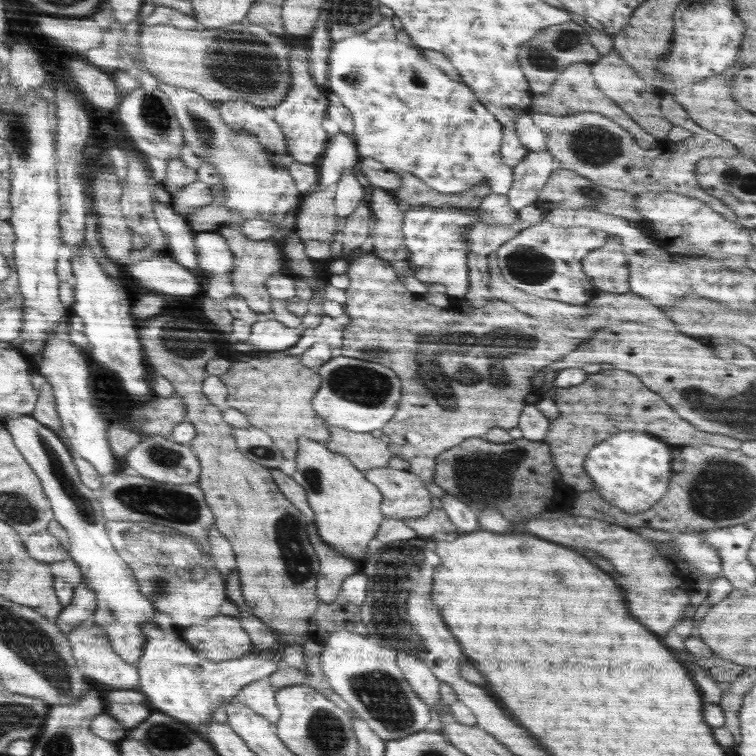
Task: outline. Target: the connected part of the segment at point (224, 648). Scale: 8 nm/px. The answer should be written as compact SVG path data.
M218 614L204 624L181 628L180 634L194 651L204 653L208 660L220 662L242 658L246 653L251 652L252 641L238 618Z

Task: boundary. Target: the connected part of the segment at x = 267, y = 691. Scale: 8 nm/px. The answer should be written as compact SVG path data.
M266 677L243 686L237 696L268 722L276 724L279 719L279 708L275 701L275 691L276 689L269 683L269 677Z

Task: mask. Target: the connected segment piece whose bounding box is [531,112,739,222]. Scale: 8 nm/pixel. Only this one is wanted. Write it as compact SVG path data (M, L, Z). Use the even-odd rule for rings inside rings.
M583 112L566 116L532 113L531 118L533 123L547 134L547 146L549 153L556 159L556 168L573 170L580 176L608 188L642 193L648 193L648 190L668 190L684 194L702 200L712 210L720 212L726 220L736 222L736 214L728 210L724 202L718 202L710 194L702 192L694 178L694 166L700 158L737 155L739 150L729 140L708 131L702 132L702 136L696 134L676 144L669 142L666 146L670 146L670 152L666 146L642 150L643 147L623 126L600 113Z

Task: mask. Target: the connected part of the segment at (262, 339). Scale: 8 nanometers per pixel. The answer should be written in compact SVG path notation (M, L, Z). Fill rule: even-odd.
M266 320L266 322L256 322L252 326L250 342L254 344L256 350L284 350L290 348L298 342L298 332L276 322L276 320Z

